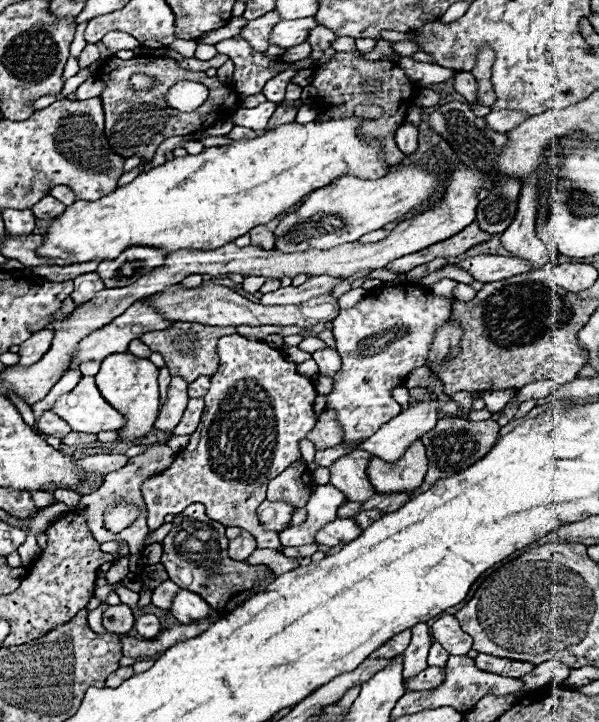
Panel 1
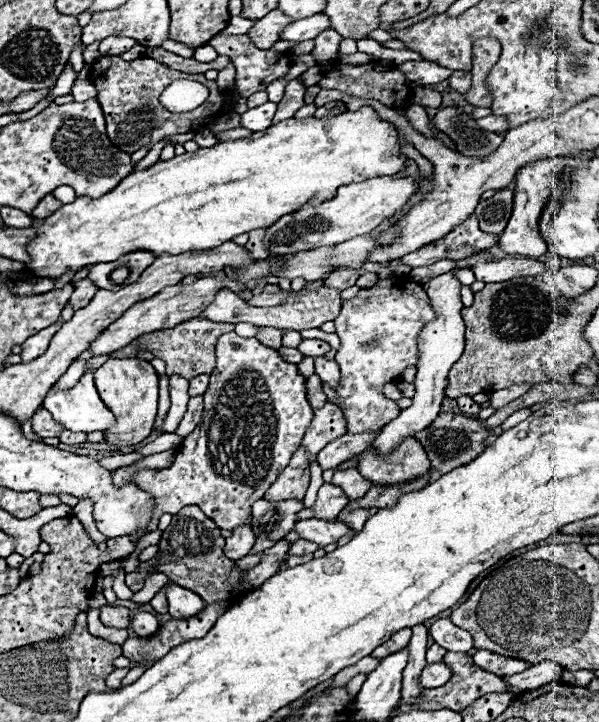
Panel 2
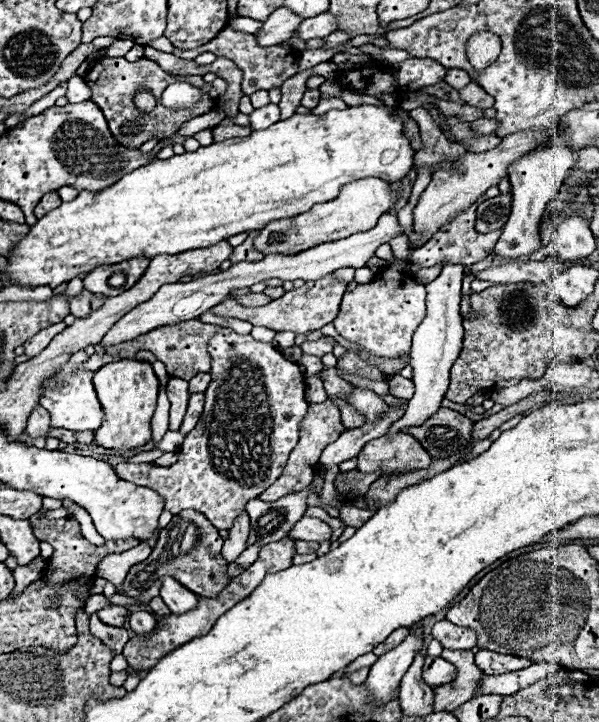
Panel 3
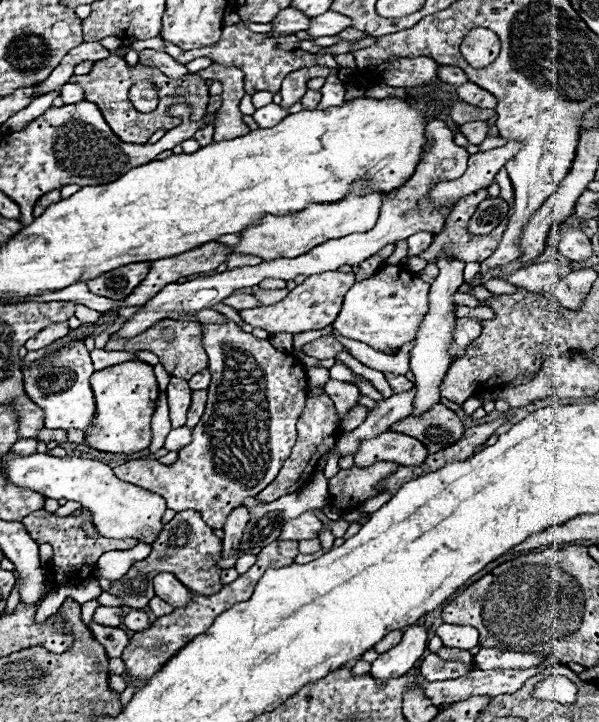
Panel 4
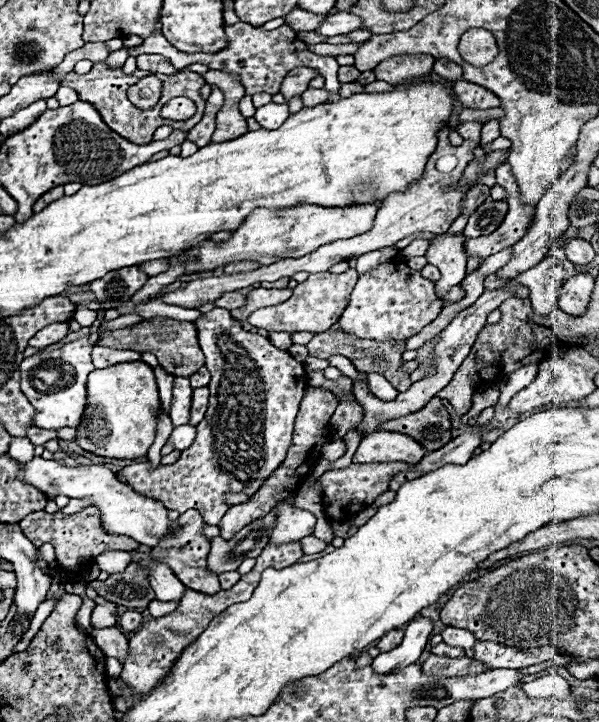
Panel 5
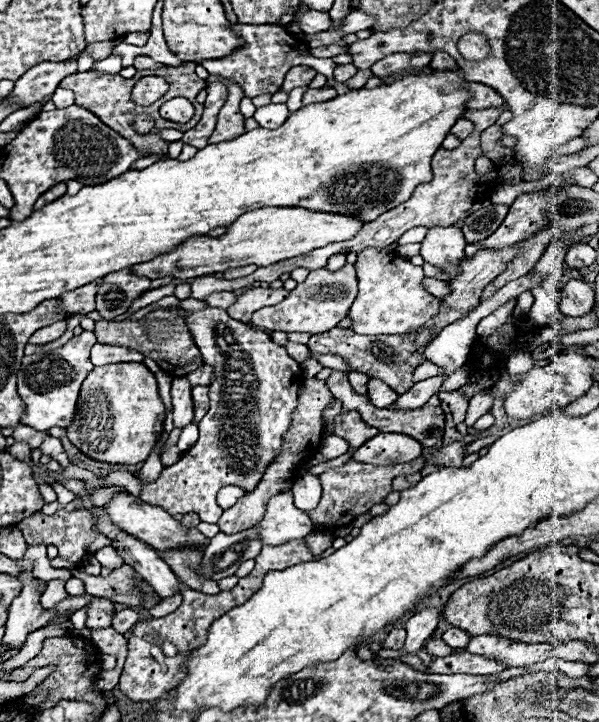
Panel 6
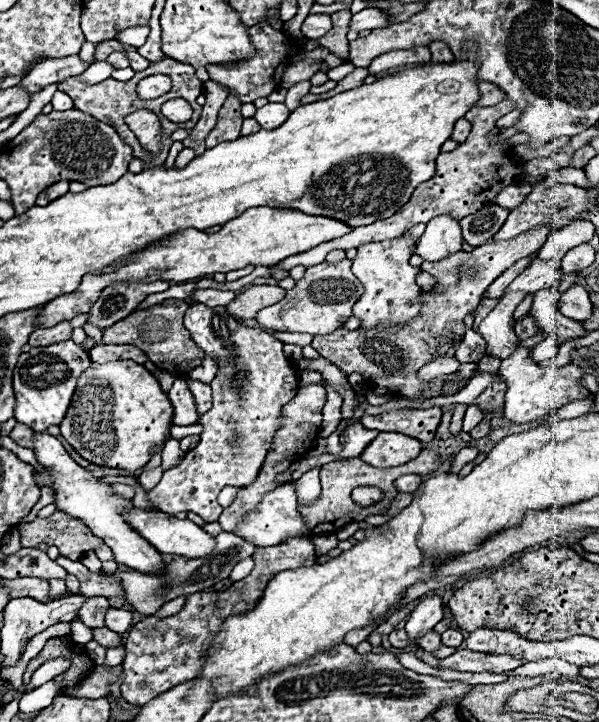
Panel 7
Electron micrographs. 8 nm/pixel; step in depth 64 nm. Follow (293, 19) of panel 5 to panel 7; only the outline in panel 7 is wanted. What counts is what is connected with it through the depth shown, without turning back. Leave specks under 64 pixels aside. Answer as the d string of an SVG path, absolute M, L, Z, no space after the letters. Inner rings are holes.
M310 14L302 24L304 36L312 38L312 40L324 36L330 28L332 28L332 20L328 14Z

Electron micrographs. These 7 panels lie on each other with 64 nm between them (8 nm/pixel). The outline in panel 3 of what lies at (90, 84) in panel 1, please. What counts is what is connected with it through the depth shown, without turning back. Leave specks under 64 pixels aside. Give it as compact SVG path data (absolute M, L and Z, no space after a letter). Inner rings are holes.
M72 76L68 80L66 96L68 96L70 102L84 102L84 100L88 100L92 96L92 90L90 90L90 86L80 76Z

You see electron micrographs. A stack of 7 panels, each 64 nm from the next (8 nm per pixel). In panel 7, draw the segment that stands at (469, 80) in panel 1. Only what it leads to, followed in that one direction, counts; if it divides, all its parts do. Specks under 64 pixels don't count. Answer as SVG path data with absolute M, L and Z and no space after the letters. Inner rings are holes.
M432 42L430 44L430 52L432 52L432 64L444 64L444 62L452 62L454 56L448 50L448 46L444 42Z

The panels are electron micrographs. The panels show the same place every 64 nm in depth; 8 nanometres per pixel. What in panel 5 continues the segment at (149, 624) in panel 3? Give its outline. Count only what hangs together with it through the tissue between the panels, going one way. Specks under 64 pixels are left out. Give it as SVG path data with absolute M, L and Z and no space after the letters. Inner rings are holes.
M126 610L126 612L118 618L118 626L120 626L124 632L134 632L134 630L138 630L142 624L144 624L144 620L142 620L142 614L140 614L138 610Z

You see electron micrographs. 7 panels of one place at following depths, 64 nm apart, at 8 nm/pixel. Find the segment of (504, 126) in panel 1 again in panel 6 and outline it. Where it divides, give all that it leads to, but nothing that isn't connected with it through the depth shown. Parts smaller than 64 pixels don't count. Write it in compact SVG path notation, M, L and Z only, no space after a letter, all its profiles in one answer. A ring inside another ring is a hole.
M460 118L454 126L452 126L452 134L456 136L456 138L460 138L460 140L464 140L466 136L470 136L472 134L472 130L474 130L474 124L470 122L470 120L464 120L464 118Z

